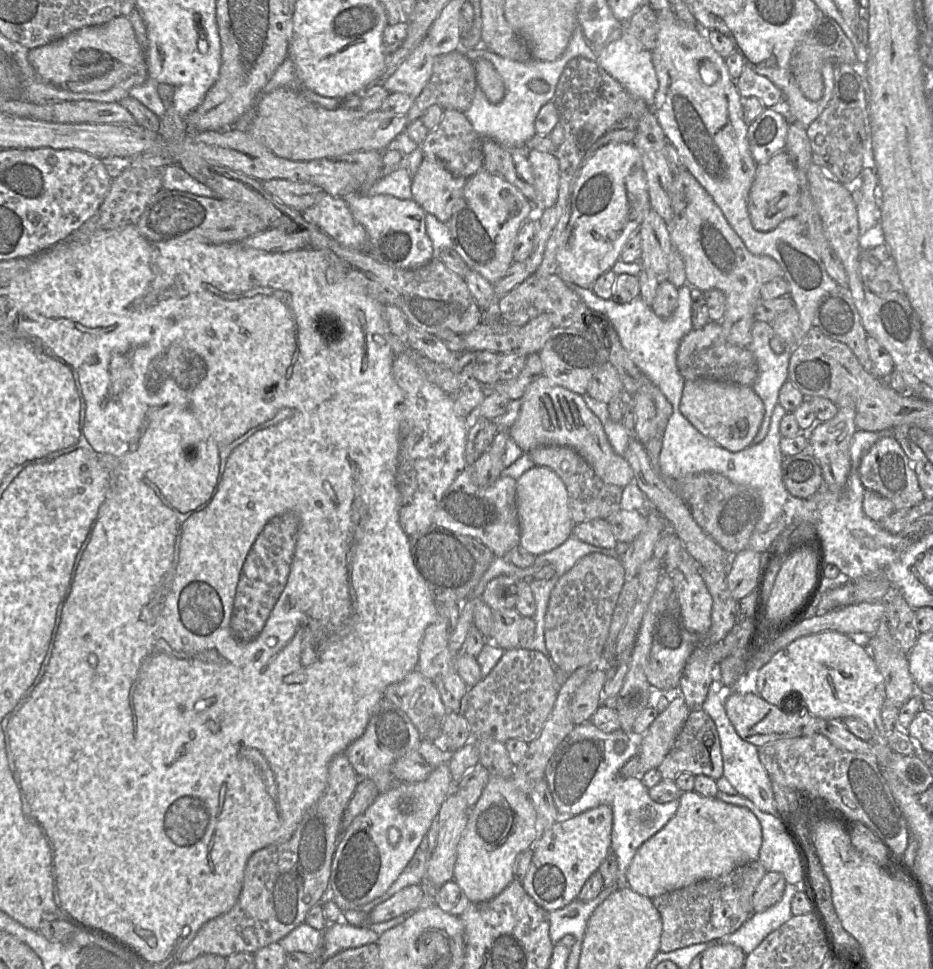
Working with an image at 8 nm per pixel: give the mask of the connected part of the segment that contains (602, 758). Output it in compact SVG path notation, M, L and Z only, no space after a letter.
M590 721L575 725L573 730L560 743L546 768L546 780L552 793L554 803L560 817L572 817L599 805L609 805L613 811L612 845L618 863L618 889L628 886L627 871L638 848L658 831L660 831L676 814L679 800L668 803L657 803L649 796L649 789L643 784L641 777L625 778L619 774L620 769L635 755L638 746L631 741L622 729L606 733L598 729Z

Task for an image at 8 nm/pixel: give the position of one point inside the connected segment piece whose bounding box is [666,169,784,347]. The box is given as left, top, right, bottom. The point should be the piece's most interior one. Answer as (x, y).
(715, 257)

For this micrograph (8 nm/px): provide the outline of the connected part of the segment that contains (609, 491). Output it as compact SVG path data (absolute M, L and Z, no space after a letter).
M549 444L538 446L527 453L535 465L550 468L561 478L567 490L570 516L575 524L596 518L608 519L621 509L623 488L602 481L573 448Z

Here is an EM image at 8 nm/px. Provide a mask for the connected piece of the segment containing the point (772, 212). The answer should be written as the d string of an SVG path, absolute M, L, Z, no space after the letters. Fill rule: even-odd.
M785 150L773 155L766 163L757 164L747 203L750 221L755 230L768 232L786 218L795 217L798 200L797 171Z

